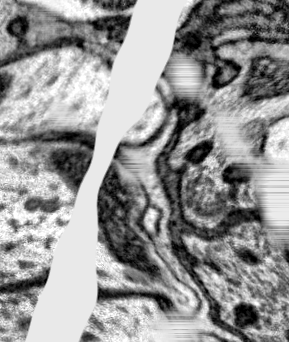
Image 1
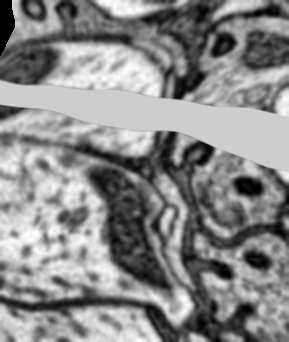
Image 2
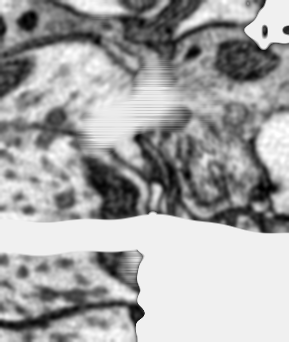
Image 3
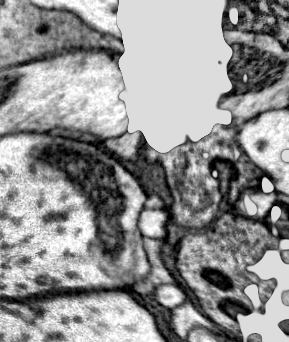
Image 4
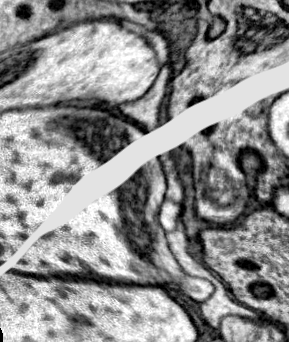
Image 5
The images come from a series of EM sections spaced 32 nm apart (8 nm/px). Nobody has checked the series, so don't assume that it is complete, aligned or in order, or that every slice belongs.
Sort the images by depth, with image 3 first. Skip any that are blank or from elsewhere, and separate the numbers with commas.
3, 2, 1, 5, 4

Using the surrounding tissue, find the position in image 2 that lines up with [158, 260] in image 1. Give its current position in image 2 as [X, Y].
[160, 264]

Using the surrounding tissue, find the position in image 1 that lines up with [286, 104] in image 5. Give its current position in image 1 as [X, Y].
[284, 125]

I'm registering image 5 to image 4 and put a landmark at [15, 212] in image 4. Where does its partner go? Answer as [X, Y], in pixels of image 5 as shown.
[24, 178]

